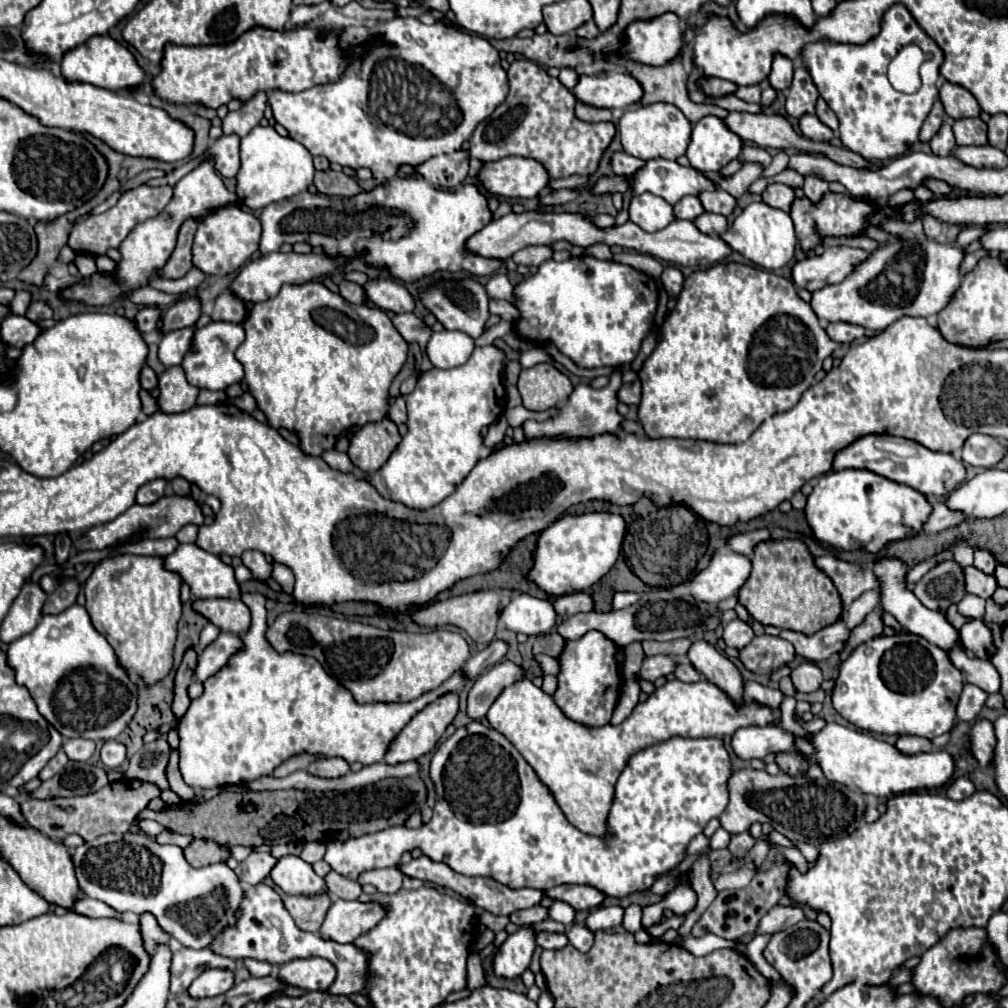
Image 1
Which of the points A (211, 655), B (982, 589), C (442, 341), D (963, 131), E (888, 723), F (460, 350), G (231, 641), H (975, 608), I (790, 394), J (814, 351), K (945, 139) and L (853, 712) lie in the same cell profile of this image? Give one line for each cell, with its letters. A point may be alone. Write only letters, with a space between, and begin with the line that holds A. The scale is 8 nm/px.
A G
B
C F
D
E L
H
I J
K

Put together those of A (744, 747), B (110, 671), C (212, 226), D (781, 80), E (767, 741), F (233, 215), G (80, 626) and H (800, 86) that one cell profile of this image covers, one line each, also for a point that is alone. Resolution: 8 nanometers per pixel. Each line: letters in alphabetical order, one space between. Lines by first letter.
A E
B G
C F
D
H

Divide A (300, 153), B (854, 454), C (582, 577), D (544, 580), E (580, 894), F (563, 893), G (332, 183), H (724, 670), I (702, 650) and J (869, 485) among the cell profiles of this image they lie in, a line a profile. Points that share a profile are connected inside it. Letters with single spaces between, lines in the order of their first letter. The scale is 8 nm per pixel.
A
B
C D
E F
G
H I
J

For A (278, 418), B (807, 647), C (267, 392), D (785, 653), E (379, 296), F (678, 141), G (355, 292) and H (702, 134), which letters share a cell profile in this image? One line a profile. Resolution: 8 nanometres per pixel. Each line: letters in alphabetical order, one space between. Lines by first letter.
A C
B
D
E
F
G
H

